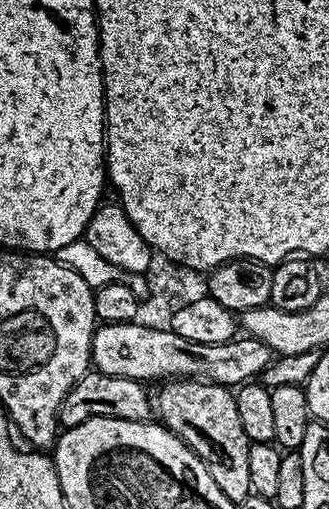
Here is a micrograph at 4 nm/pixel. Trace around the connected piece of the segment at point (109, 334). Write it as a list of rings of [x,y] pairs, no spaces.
[[[133,321],[116,323],[115,325],[99,324],[92,338],[92,365],[97,372],[107,373],[113,377],[127,377],[133,381],[150,383],[153,377],[165,379],[197,379],[212,381],[227,387],[239,387],[247,382],[253,382],[260,373],[264,372],[272,362],[272,352],[259,337],[249,335],[235,336],[228,343],[192,343],[171,329],[153,329],[140,326]]]

